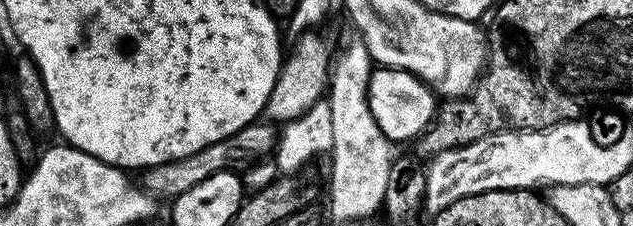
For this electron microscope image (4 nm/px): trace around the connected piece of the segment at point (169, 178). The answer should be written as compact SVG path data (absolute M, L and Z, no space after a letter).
M269 123L249 124L237 131L229 138L225 138L207 149L200 150L189 158L177 159L173 163L164 163L161 166L146 168L143 172L142 188L157 197L167 196L167 199L177 198L187 189L191 189L199 181L205 180L208 176L222 170L242 170L245 159L257 159L265 153L270 154L278 141L276 128Z

